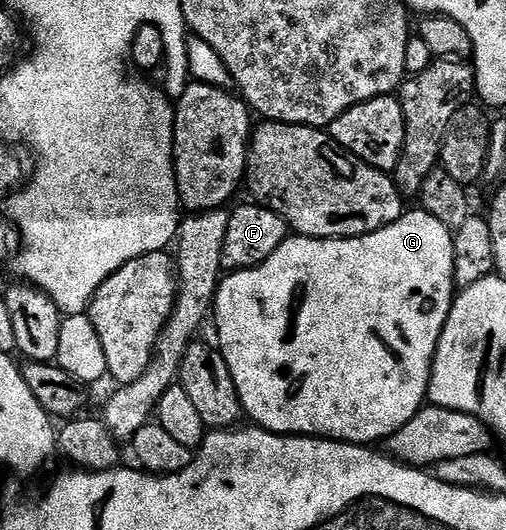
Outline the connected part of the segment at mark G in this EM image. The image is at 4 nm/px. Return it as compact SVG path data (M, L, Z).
M407 210L396 221L351 239L310 239L307 235L291 234L278 246L276 253L269 255L260 265L243 271L230 271L219 282L212 308L212 323L214 319L214 331L218 334L216 350L224 357L228 373L232 373L243 412L247 416L251 415L254 418L251 420L265 431L274 435L334 439L337 443L378 445L389 439L392 433L404 429L404 425L408 425L408 421L412 421L412 417L416 417L418 410L427 402L434 354L440 333L448 321L450 306L454 304L455 294L454 236L444 225L440 225L440 221L436 221L436 217L424 210Z

